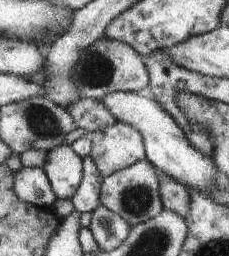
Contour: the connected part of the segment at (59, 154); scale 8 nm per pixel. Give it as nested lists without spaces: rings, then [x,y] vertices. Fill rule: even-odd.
[[[72,144],[51,150],[43,169],[58,198],[71,199],[82,185],[84,161],[76,154]]]

